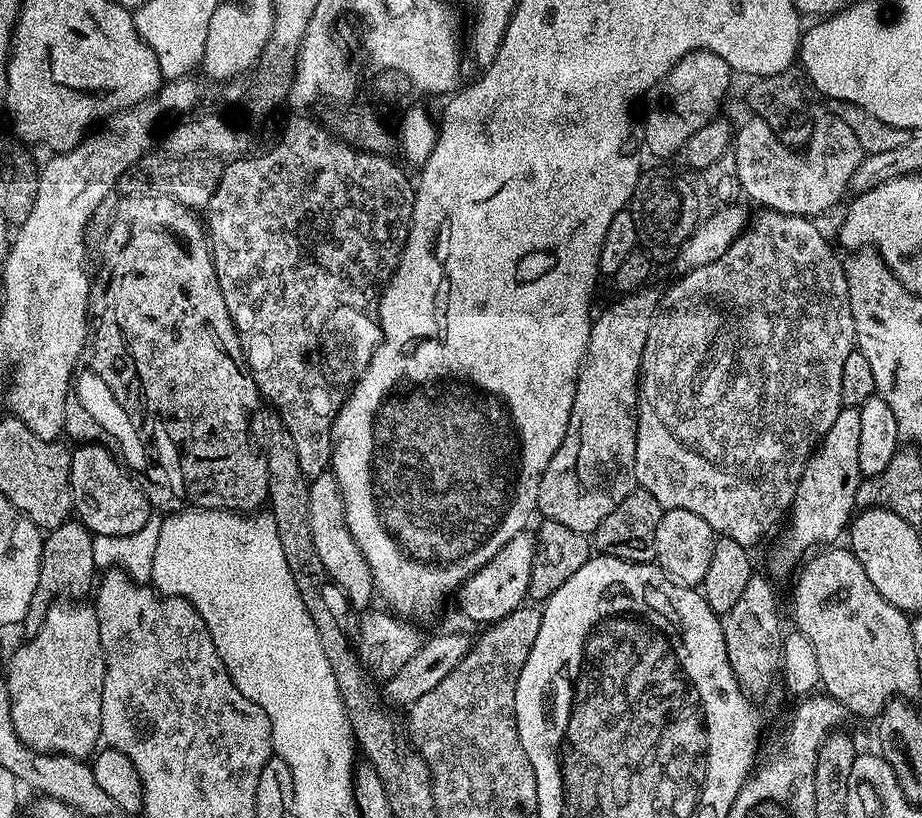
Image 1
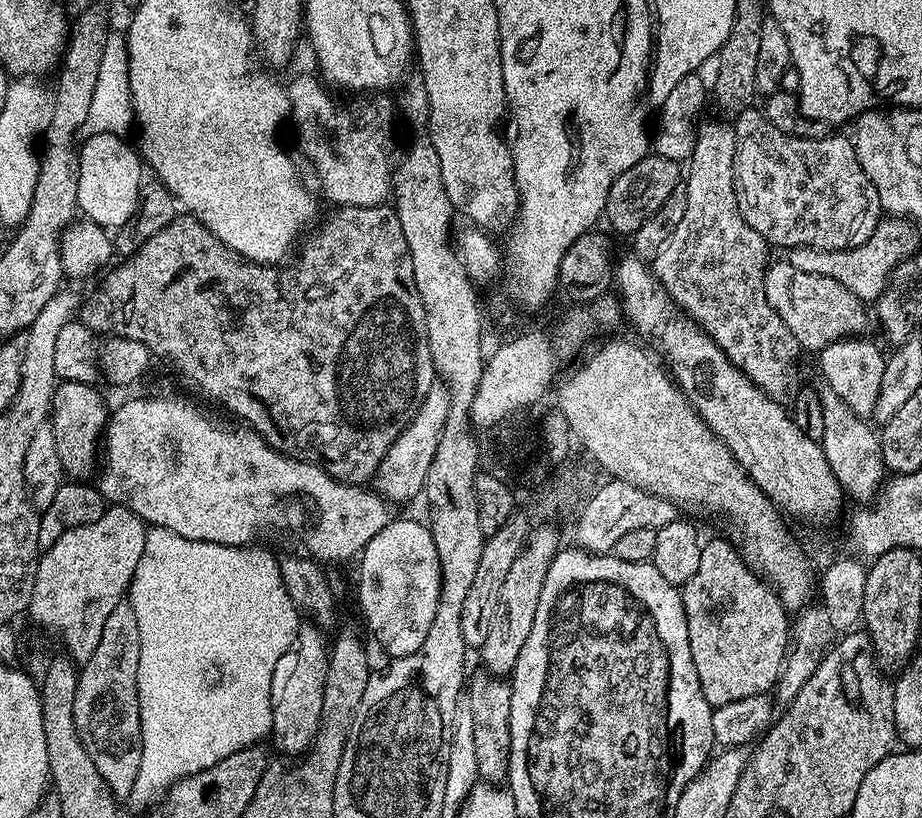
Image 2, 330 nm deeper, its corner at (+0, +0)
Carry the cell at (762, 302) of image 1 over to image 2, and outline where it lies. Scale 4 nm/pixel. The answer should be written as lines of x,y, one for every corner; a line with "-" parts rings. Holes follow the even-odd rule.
715,119
708,120
705,124
703,121
696,129
694,154
686,164
686,183
683,185
686,190
686,210
682,213
682,222
678,222
678,230
674,230
674,234
670,234
670,242
666,242
666,246
662,246
662,250
658,253
656,259
651,261
650,267
656,274
656,281
668,291
668,297
676,303
676,307
704,329
704,333
723,350
726,358
730,358
730,362
734,362
734,366
738,366
766,395
774,400
788,402
795,397
802,384
795,368
796,359
802,355
802,349
799,342
794,338
794,334
790,334
786,322
782,322
782,318
778,318
778,314
768,305
764,297
762,281
770,263
770,257
768,257
770,245
767,240
762,238
762,234
758,234
758,230
754,230
749,226
746,218
742,218
742,214
738,210
738,202
736,201
736,129
731,123
725,122
723,119

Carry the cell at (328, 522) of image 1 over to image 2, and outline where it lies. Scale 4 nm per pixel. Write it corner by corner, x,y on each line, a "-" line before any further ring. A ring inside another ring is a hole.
437,382
433,384
430,394
426,394
420,413
404,427
402,434
398,434
398,438
378,466
374,488
385,500
396,505
403,500
412,500
416,495
419,497
423,493
424,483
430,474
430,462
434,462
434,454
438,450
438,442
442,438
444,423
449,414
448,386
443,382

